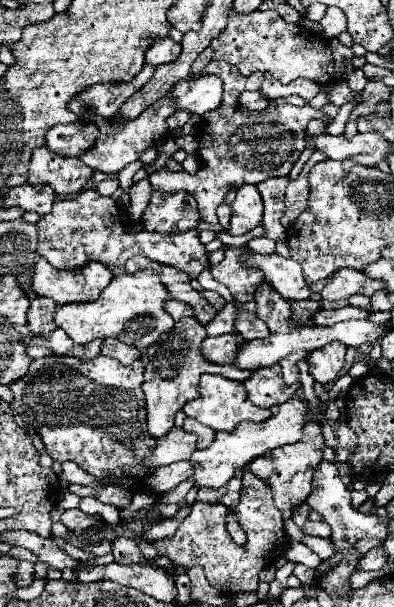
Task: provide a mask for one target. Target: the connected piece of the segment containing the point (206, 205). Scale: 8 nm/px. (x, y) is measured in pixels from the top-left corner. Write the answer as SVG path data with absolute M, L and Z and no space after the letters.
M212 60L206 66L206 74L214 74L222 78L224 82L224 98L222 104L216 110L210 110L210 114L204 114L202 124L198 126L202 138L197 138L198 170L196 174L178 170L156 170L150 174L150 182L154 190L164 192L188 192L198 202L200 218L208 224L218 224L216 208L224 202L224 196L232 188L240 188L242 184L258 184L262 180L274 178L274 176L286 176L302 150L306 126L312 118L328 120L320 110L314 110L310 106L292 106L292 104L274 104L262 112L246 110L238 104L240 94L246 86L246 76L236 70L236 66L228 62Z

